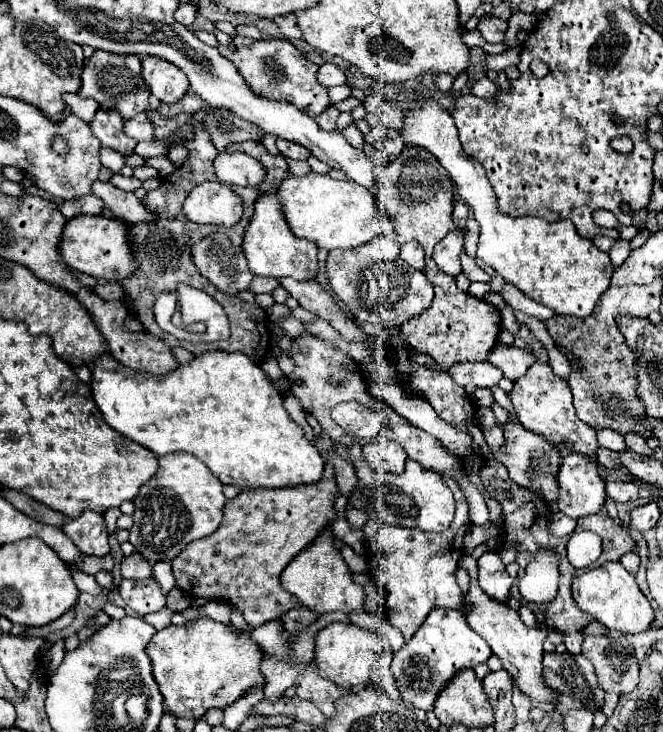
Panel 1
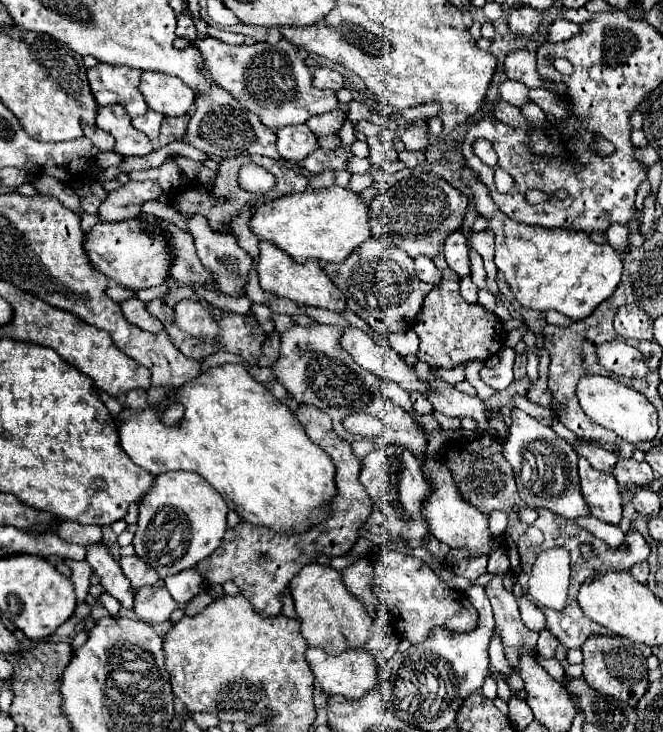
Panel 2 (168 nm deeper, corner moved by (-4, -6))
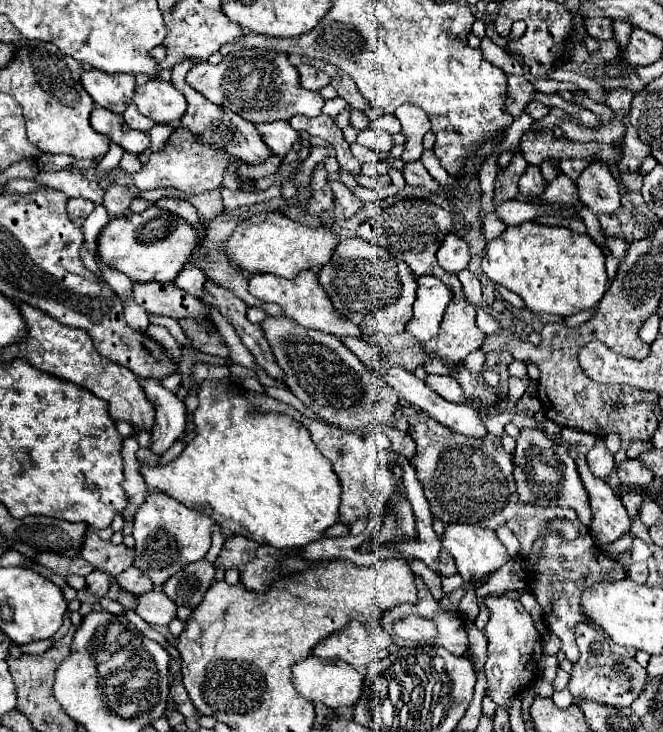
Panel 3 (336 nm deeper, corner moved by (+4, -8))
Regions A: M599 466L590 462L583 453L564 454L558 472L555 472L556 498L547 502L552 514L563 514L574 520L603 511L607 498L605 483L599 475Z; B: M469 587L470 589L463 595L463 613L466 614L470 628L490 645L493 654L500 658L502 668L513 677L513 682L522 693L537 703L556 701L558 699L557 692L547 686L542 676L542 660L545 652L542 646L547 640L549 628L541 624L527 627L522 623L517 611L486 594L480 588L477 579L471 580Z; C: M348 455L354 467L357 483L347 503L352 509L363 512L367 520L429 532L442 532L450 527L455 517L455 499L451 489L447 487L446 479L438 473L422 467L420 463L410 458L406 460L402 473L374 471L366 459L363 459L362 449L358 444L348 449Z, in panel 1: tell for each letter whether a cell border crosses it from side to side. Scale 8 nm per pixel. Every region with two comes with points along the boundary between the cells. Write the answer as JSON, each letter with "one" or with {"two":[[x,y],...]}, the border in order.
{"A":"one","B":"one","C":"one"}

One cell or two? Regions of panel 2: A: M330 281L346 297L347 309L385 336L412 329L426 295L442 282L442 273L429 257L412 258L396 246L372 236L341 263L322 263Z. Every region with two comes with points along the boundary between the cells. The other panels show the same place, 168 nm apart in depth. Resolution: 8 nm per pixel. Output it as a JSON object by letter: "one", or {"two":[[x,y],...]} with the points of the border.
{"A":{"two":[[414,258],[414,274],[420,280],[433,287]]}}

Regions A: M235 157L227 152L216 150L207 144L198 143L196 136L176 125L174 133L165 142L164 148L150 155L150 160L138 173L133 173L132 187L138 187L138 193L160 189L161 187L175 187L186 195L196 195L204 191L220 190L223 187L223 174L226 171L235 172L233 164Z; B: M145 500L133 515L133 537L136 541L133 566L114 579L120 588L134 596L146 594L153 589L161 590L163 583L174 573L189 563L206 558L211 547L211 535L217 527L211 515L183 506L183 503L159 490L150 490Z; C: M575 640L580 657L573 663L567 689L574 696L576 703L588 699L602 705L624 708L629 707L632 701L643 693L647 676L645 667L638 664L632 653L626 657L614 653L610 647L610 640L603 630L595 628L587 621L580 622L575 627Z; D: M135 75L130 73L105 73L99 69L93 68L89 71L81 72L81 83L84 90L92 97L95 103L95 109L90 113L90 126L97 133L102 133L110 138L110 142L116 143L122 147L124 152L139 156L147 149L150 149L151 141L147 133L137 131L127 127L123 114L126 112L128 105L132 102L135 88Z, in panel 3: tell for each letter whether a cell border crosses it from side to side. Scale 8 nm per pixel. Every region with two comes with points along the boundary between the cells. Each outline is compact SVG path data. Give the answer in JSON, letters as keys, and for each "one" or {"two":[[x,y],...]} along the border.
{"A":"one","B":{"two":[[133,566],[137,566],[149,578],[154,588]]},"C":"one","D":{"two":[[95,106],[97,105],[122,115]]}}

